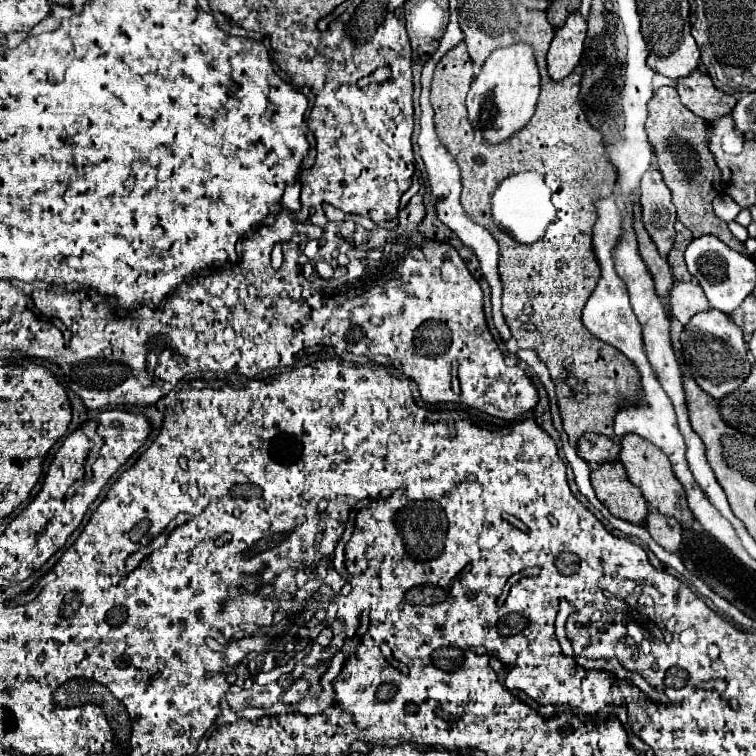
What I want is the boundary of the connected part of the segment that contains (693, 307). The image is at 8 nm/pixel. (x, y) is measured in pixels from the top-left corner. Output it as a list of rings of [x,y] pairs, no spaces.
[[[674,281],[672,293],[670,293],[672,317],[676,317],[682,325],[686,325],[694,313],[706,311],[706,309],[710,309],[710,305],[700,285],[696,285],[694,281]]]

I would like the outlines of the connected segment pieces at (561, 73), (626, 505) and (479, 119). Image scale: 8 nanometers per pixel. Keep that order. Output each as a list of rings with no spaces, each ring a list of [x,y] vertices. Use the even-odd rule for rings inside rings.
[[[572,13],[564,27],[560,27],[548,51],[548,75],[554,81],[568,77],[580,61],[582,45],[586,39],[586,21],[580,13]]]
[[[610,461],[592,471],[592,485],[598,501],[614,515],[634,525],[644,525],[648,517],[648,503],[640,489],[632,485],[620,461]]]
[[[518,43],[510,47],[500,47],[482,65],[480,75],[472,81],[466,97],[470,125],[480,131],[482,139],[488,143],[500,143],[510,139],[514,133],[524,129],[536,109],[540,93],[540,75],[534,61],[530,45]]]

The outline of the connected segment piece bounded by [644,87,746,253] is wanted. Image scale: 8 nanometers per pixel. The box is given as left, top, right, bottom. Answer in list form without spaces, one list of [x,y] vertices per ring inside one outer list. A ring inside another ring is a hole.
[[[660,87],[656,89],[654,97],[648,101],[648,119],[644,123],[644,129],[658,157],[660,173],[668,189],[672,191],[672,203],[676,205],[678,221],[686,225],[694,233],[694,237],[710,233],[720,237],[728,247],[746,253],[744,243],[740,243],[730,233],[728,225],[726,223],[722,225],[722,221],[712,211],[712,199],[716,195],[722,195],[722,181],[720,181],[720,169],[716,165],[716,159],[708,149],[710,123],[692,115],[688,107],[682,105],[674,87]]]

